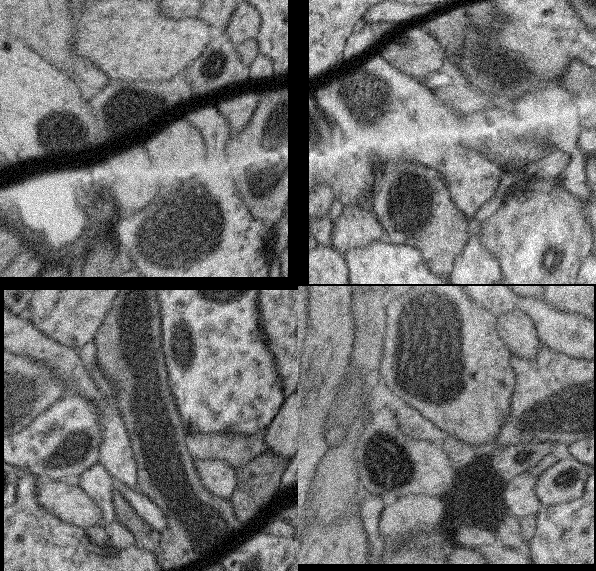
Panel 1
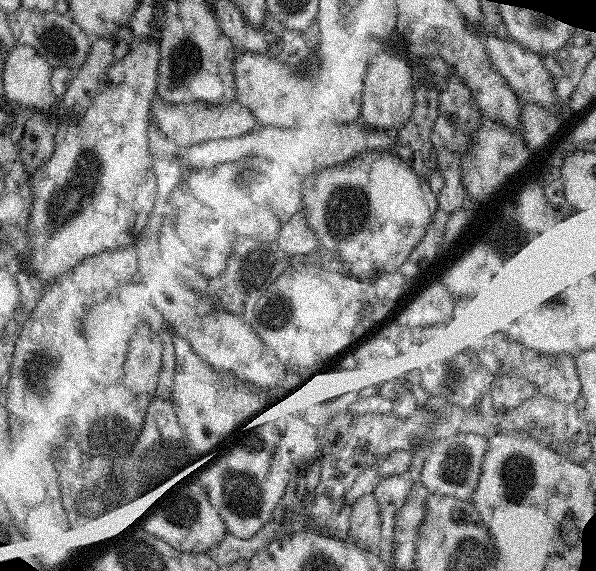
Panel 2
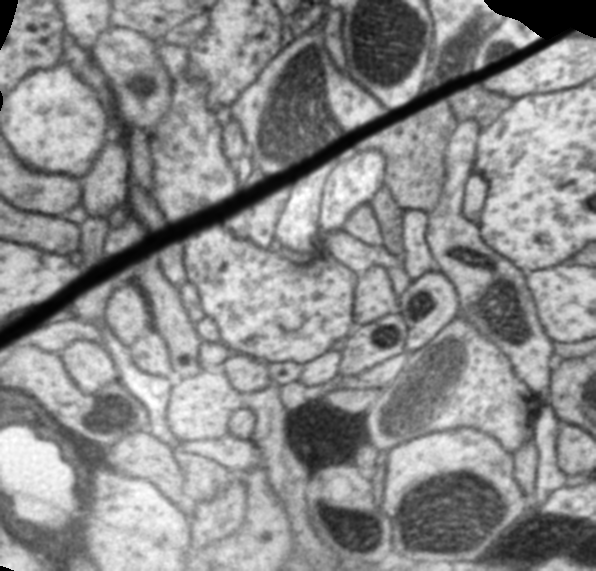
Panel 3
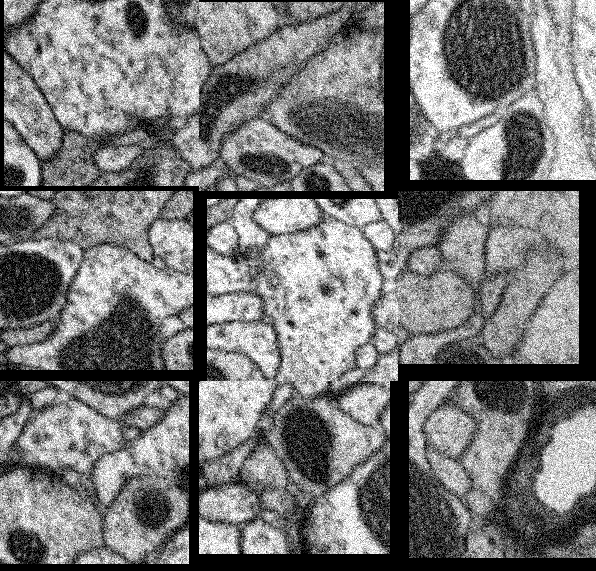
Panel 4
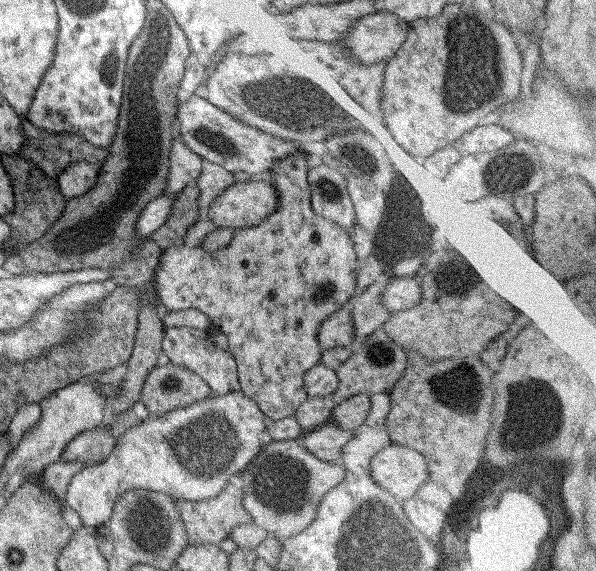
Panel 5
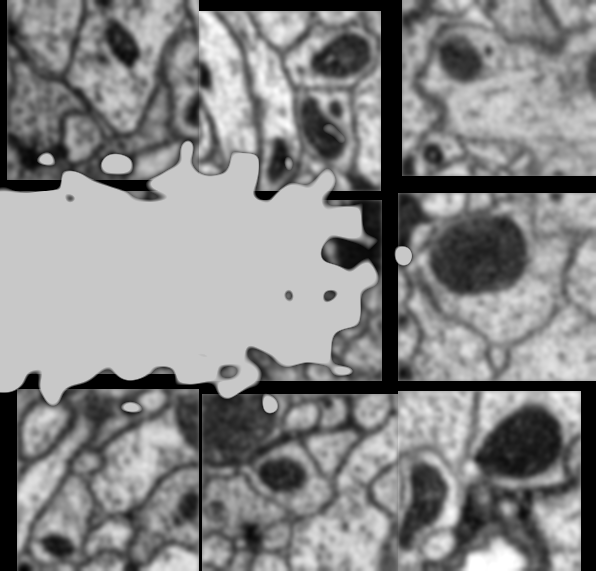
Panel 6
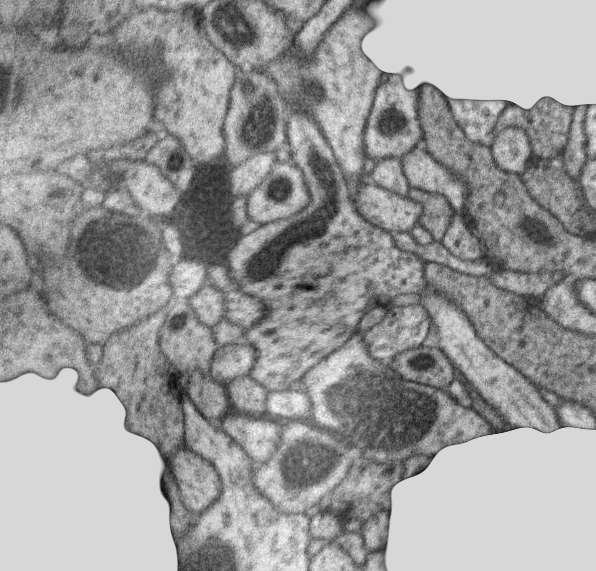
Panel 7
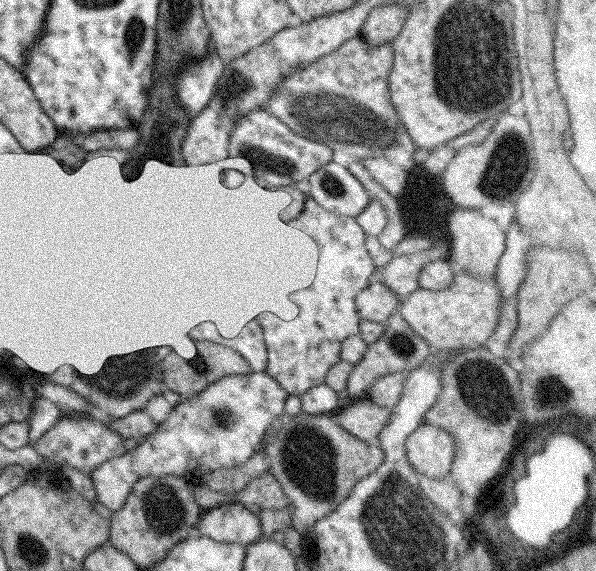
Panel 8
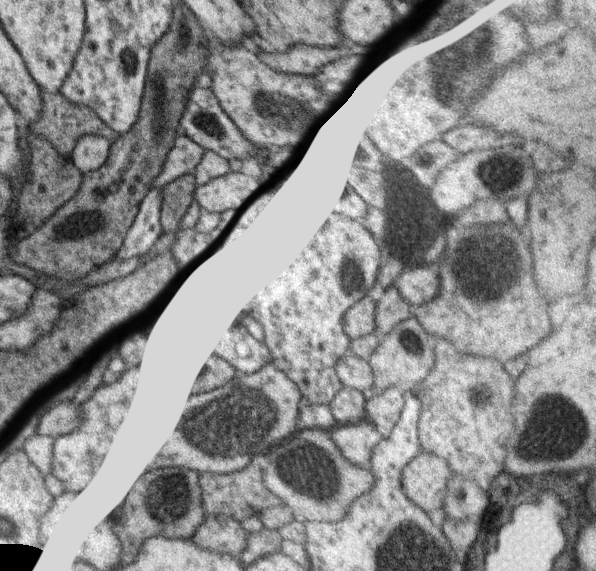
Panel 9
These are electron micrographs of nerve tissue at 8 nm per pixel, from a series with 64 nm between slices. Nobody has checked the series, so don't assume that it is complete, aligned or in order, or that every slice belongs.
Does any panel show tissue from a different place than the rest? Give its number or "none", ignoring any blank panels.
2

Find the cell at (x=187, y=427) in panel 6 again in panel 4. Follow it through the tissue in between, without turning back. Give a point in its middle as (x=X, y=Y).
(x=203, y=422)

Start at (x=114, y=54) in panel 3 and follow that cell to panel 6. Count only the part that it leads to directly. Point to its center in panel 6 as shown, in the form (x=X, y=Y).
(x=179, y=510)

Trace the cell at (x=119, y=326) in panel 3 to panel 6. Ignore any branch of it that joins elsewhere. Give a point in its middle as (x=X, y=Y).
(x=329, y=449)

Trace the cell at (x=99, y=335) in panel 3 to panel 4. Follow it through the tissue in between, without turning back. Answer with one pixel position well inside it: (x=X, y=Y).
(x=449, y=472)

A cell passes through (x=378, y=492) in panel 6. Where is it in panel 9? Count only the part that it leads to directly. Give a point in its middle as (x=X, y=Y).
(x=424, y=481)

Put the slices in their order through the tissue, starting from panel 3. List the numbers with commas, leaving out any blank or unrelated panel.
3, 4, 8, 1, 5, 9, 7, 6

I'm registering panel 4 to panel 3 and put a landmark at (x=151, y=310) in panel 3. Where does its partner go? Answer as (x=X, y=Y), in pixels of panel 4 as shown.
(x=361, y=384)

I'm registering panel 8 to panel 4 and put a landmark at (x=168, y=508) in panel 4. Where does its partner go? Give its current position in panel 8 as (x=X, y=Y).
(x=178, y=515)

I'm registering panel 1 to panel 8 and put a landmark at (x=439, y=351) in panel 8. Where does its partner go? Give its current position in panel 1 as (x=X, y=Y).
(x=174, y=84)

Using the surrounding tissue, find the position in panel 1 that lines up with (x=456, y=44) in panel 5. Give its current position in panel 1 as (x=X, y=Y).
(x=447, y=333)

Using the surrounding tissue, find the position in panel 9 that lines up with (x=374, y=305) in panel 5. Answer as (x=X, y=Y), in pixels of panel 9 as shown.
(x=401, y=294)

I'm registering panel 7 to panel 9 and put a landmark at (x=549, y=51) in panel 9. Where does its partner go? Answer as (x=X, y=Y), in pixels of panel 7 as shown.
(x=73, y=66)

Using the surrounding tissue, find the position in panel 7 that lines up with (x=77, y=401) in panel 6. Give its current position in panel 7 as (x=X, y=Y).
(x=533, y=392)

